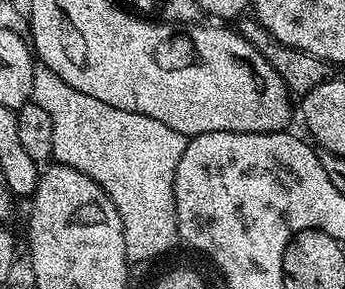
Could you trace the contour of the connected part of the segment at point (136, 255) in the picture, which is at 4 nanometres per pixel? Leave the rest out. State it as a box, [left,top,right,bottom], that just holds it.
[32,64,186,262]

